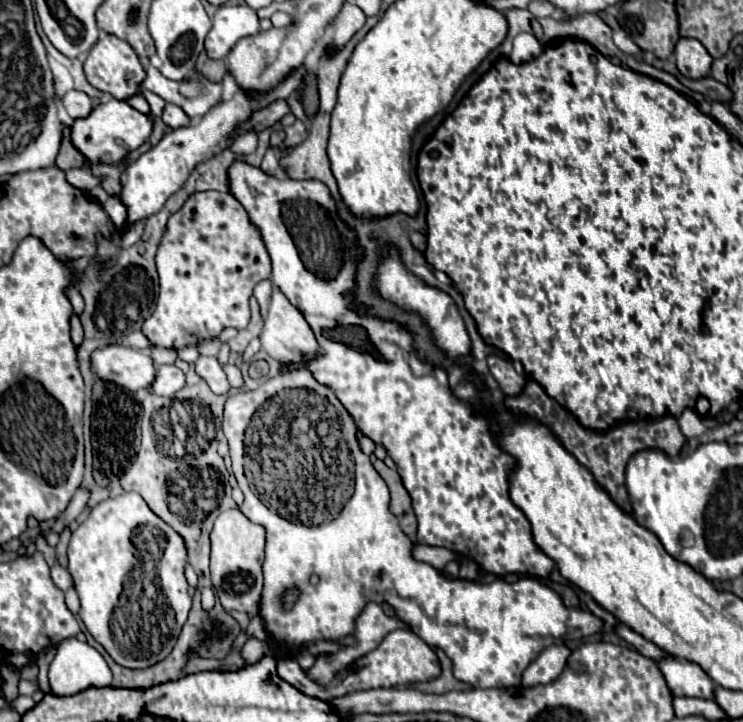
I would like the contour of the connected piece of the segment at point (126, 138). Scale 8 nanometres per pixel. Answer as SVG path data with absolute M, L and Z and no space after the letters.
M110 98L102 104L98 104L90 112L90 116L74 120L72 142L84 154L84 158L92 164L96 164L96 162L120 162L132 150L136 150L140 144L144 144L148 140L152 126L154 126L152 114L142 114L142 112L134 110L128 102Z

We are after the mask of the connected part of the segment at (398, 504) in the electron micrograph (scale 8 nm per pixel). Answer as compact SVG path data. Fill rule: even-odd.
M376 460L374 468L378 470L378 474L384 478L384 482L390 488L390 510L392 510L392 514L400 518L404 512L412 510L412 498L406 492L404 484L402 484L402 480L398 476L398 472L392 470L392 468L388 468L382 460Z

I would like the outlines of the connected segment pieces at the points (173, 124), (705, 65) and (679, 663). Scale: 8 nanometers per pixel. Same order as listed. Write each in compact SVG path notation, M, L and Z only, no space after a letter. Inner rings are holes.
M166 104L162 120L164 120L164 124L168 124L170 128L182 128L182 126L190 124L190 118L186 116L186 112L182 112L182 108L178 108L178 106L174 106L174 104Z
M680 38L676 44L676 64L678 70L688 78L702 78L708 76L712 56L706 48L694 38Z
M668 656L658 662L658 666L674 696L714 700L714 680L710 680L710 676L698 664Z

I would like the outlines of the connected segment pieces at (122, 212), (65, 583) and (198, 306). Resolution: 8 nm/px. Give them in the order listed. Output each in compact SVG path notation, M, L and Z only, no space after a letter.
M118 194L110 196L106 200L104 210L110 216L114 228L118 228L118 232L122 232L126 228L126 204L122 204L122 200L118 200Z
M56 562L54 568L52 568L52 582L56 584L56 588L68 590L68 588L72 586L72 576L70 576L70 572L68 572L66 568L62 568L62 566Z
M194 192L184 206L174 212L162 236L162 242L156 252L156 268L160 276L160 294L156 310L142 324L142 332L154 346L162 348L184 348L196 346L202 340L218 338L220 332L228 326L246 328L250 320L250 298L252 290L260 280L270 276L270 256L264 248L264 242L258 234L258 228L250 222L248 212L230 192Z

